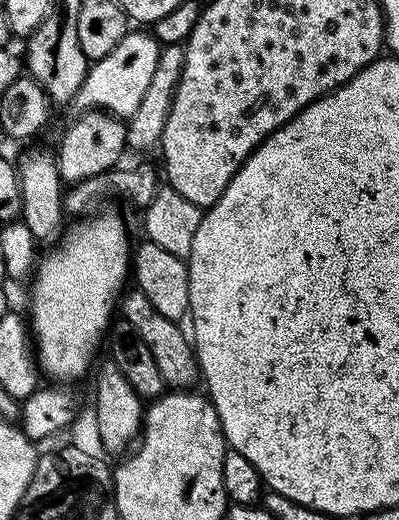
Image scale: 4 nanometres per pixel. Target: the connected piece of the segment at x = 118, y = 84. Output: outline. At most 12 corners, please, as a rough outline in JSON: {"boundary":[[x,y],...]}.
{"boundary":[[131,30],[93,60],[76,93],[79,112],[125,121],[148,89],[160,44]]}

